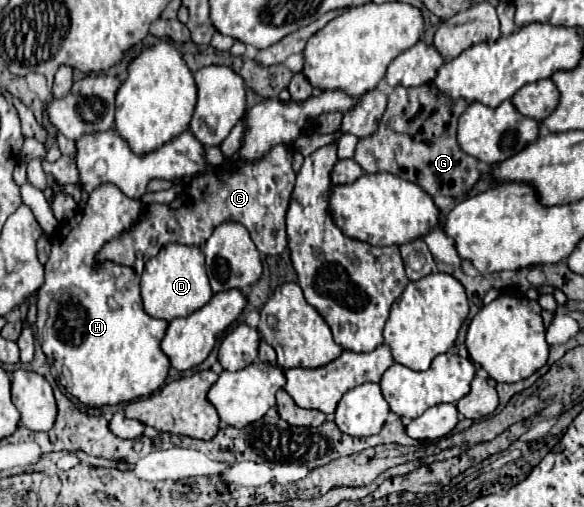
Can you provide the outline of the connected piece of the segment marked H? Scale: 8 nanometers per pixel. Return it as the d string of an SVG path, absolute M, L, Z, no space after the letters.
M105 183L89 193L87 201L77 209L75 217L61 225L51 237L53 247L49 261L45 263L45 283L41 285L37 297L37 303L47 307L49 313L39 341L43 353L49 357L49 363L57 369L59 381L65 385L67 393L77 397L87 407L117 405L139 397L149 397L165 383L171 369L169 357L161 351L161 339L169 323L145 313L139 295L139 273L113 261L95 265L95 255L99 249L131 229L141 219L141 213L145 213L141 201L129 199L115 185Z

